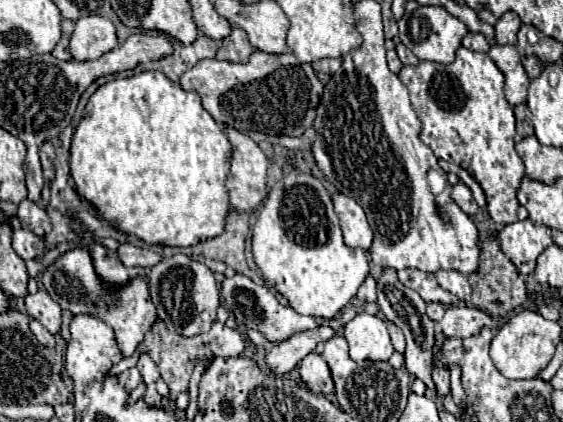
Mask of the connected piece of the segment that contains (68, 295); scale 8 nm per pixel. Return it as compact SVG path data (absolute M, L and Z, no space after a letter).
M70 249L54 265L50 265L42 273L42 285L50 293L50 297L62 307L72 311L74 315L88 313L90 317L100 317L106 325L110 325L116 333L118 347L124 357L134 355L136 347L144 341L146 331L152 327L156 317L156 307L148 295L148 281L146 277L132 277L124 289L108 289L100 277L96 277L92 255L86 249Z

